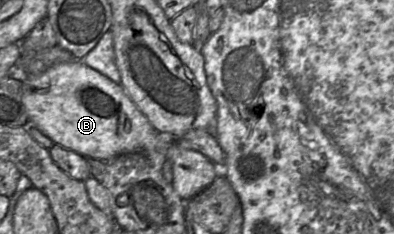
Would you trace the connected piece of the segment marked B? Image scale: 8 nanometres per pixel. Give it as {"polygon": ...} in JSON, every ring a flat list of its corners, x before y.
{"polygon":[[82,61,55,64,40,75,19,76,19,79,29,122,54,144,100,161,138,150,163,151,171,162,171,183,183,201,191,200,219,175,220,168,202,153,185,149,176,138,159,133,120,84]]}

